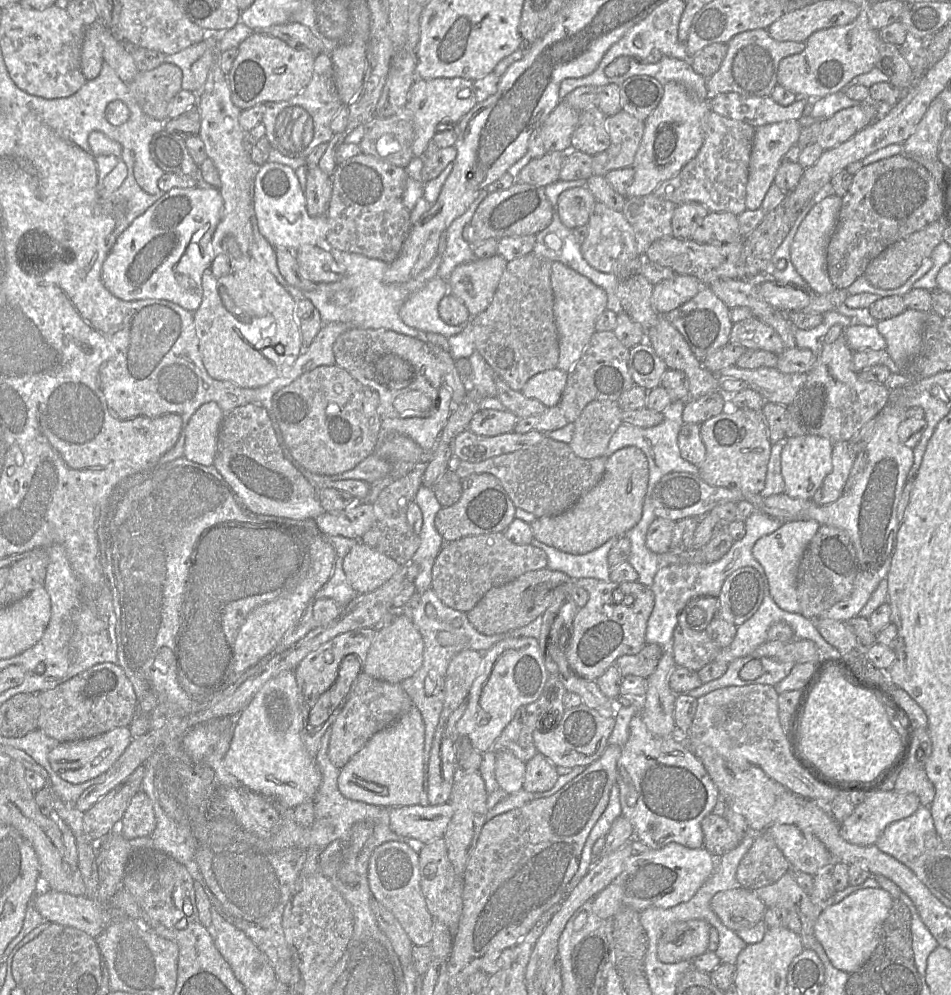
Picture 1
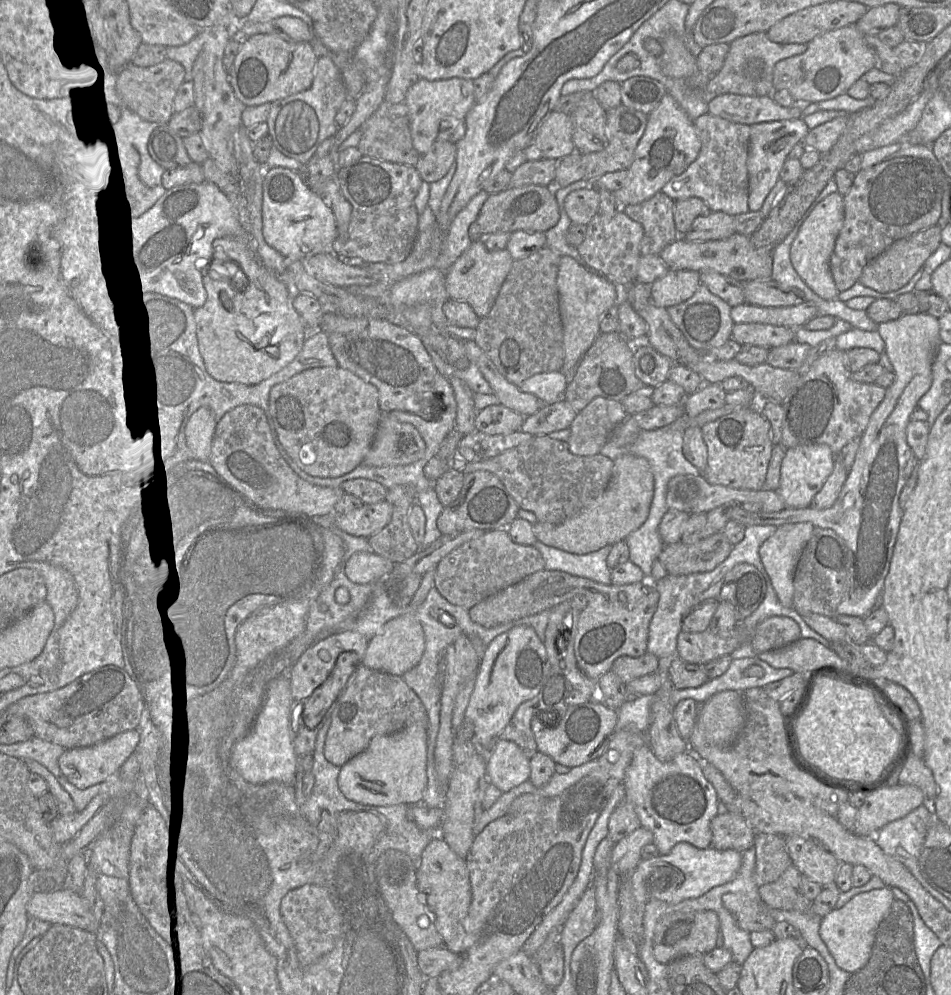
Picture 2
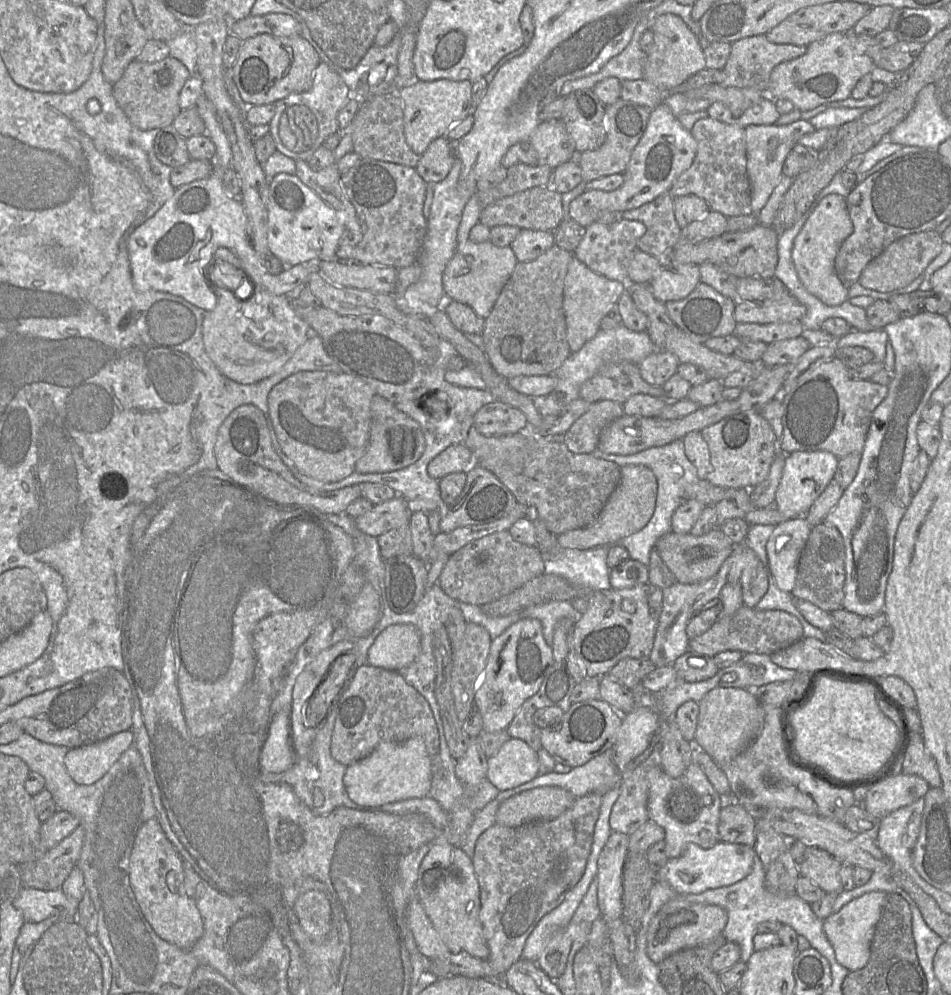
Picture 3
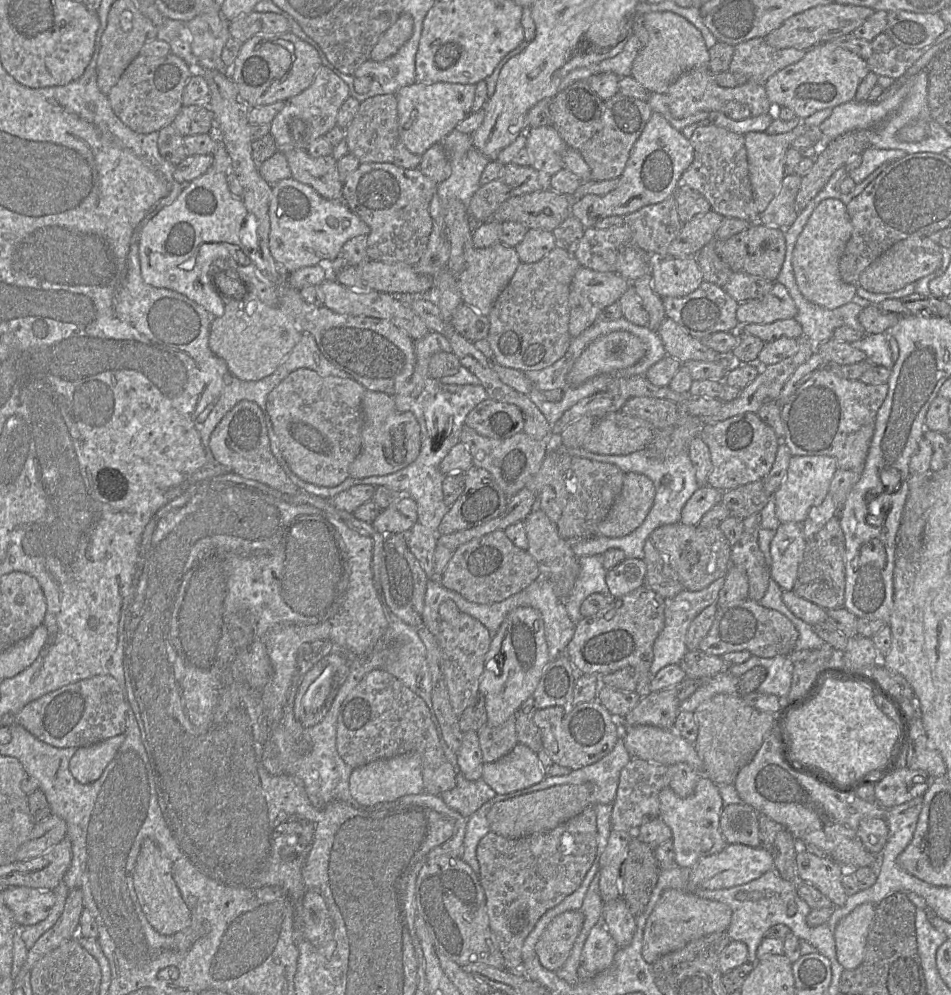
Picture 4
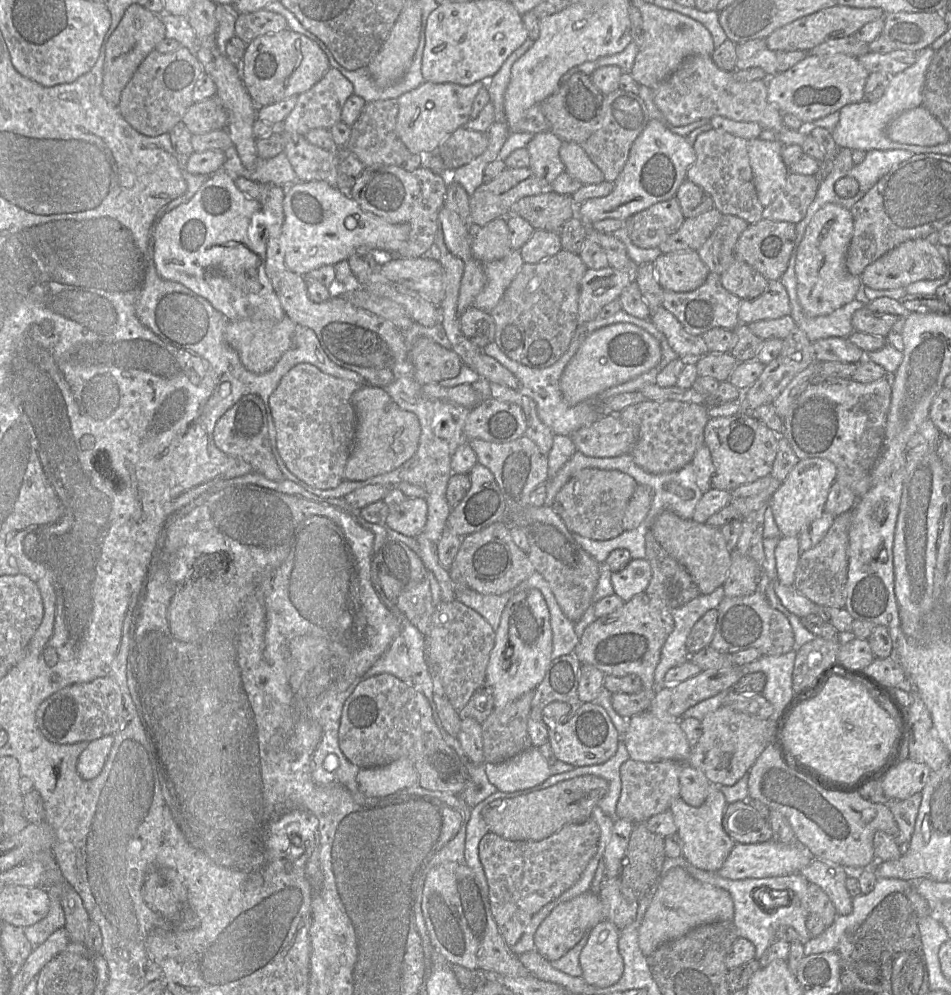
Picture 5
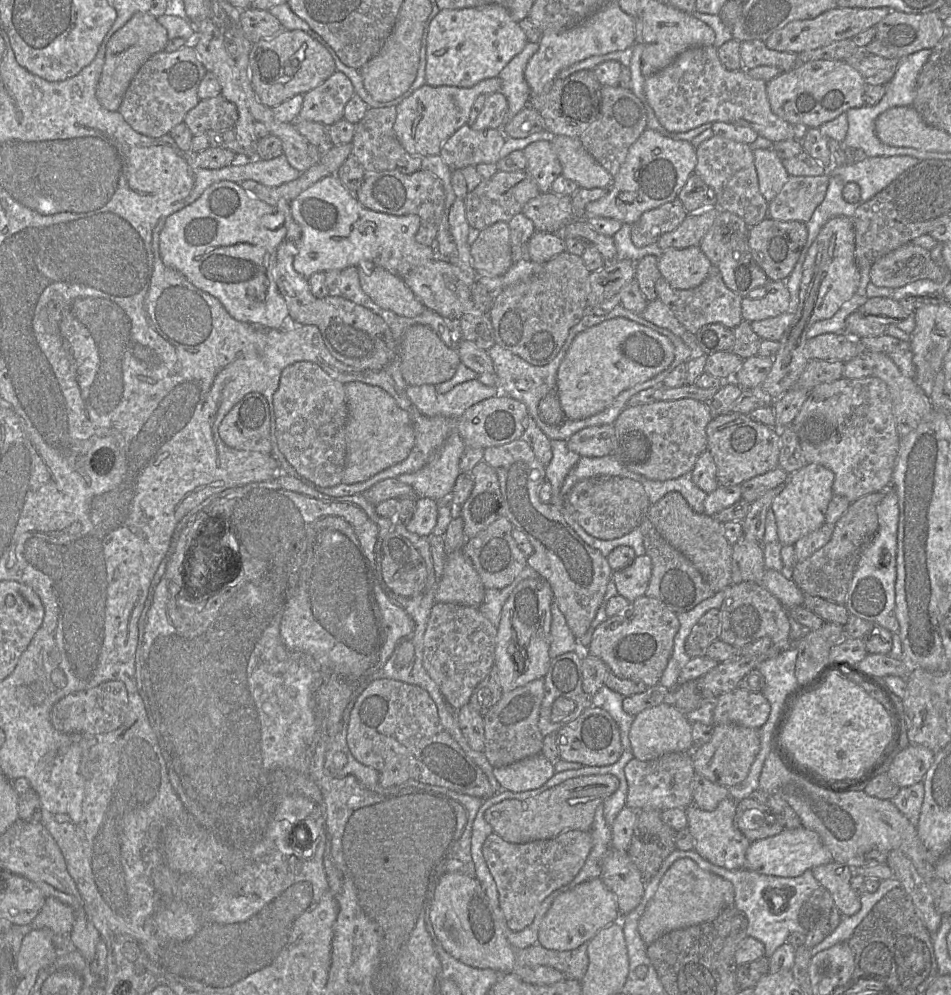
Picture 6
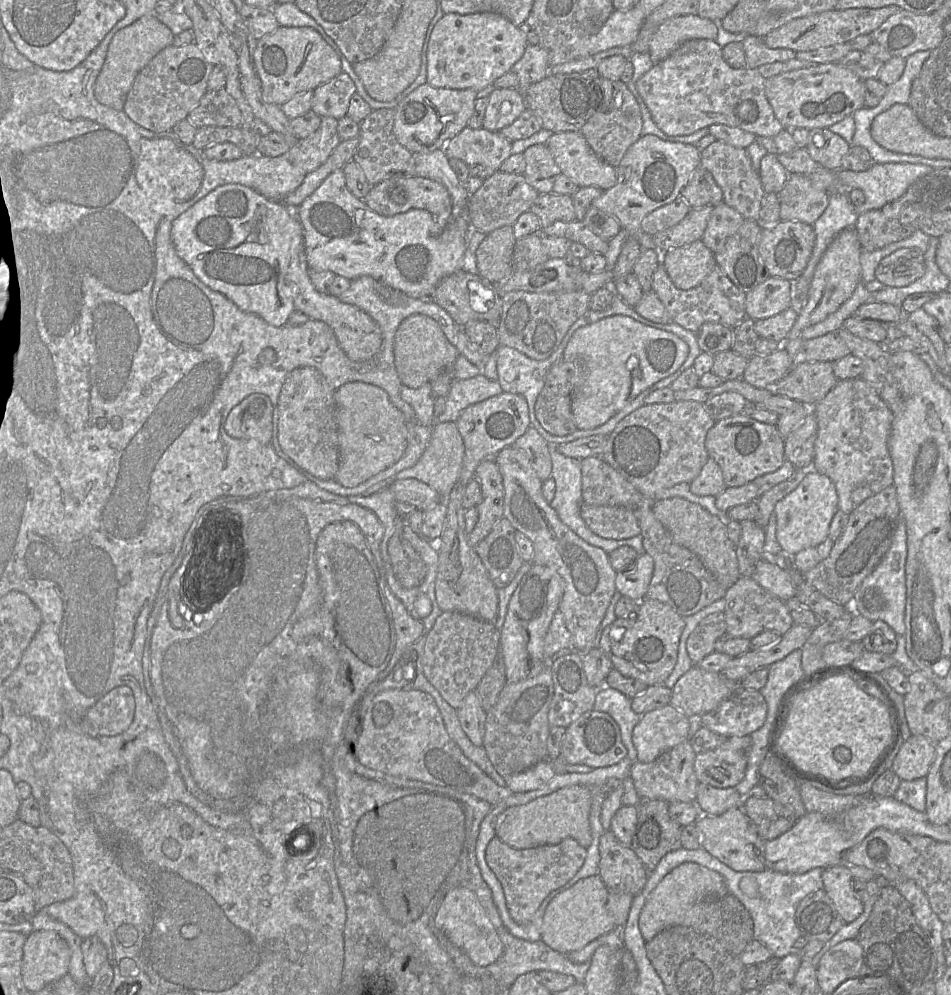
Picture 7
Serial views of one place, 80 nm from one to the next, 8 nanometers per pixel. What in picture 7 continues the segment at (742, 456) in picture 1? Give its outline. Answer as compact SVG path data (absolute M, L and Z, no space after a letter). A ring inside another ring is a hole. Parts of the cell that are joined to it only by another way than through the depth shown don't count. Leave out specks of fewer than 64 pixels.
M741 413L717 421L706 435L705 447L709 458L721 468L725 485L739 487L775 472L784 464L784 441L776 425L761 423Z

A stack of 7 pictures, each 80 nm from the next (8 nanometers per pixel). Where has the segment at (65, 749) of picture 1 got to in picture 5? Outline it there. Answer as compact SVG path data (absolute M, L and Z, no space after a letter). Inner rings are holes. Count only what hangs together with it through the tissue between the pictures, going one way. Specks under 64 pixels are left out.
M113 735L101 737L91 741L80 754L77 761L77 772L85 780L90 780L99 775L108 758L114 743Z

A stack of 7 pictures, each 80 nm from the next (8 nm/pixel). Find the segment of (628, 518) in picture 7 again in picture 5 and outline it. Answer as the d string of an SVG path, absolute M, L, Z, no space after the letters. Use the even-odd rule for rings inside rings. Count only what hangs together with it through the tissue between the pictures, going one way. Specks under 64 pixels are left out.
M585 468L577 471L557 493L551 508L573 535L610 540L624 532L623 518L638 483L618 470Z

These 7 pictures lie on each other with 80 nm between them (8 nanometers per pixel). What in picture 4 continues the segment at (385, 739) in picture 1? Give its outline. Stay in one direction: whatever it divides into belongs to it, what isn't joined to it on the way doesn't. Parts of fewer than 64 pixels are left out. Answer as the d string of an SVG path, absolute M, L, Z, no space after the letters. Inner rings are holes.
M412 752L376 760L355 768L349 779L349 788L354 799L366 807L393 801L405 795L422 793L424 792L422 758L419 753Z

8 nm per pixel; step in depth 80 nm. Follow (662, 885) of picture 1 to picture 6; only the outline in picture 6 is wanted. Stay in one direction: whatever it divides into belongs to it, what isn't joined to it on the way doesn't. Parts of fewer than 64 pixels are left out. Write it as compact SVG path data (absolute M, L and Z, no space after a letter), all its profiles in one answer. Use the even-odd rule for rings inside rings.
M803 826L751 842L745 855L744 869L777 877L798 877L806 870L832 862L829 850L819 835Z

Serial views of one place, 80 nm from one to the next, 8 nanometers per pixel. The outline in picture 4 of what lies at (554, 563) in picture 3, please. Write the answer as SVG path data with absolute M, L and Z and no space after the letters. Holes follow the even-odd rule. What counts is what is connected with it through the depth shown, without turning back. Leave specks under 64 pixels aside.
M603 554L578 557L579 575L564 605L571 620L577 624L582 618L580 607L582 602L591 594L608 594L606 582L608 570L603 564Z

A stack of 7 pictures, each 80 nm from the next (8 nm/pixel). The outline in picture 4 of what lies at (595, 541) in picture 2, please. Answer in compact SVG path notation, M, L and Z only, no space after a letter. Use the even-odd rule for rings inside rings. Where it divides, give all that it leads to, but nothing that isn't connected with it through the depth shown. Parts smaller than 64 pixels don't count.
M635 472L626 473L622 491L599 524L597 535L618 538L634 532L648 516L655 494L650 478Z

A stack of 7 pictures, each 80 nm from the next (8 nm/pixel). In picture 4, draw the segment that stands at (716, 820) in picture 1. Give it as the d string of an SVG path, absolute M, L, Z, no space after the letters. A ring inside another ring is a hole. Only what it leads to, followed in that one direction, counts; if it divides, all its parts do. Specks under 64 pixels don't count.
M745 803L729 804L720 815L720 830L728 844L760 847L758 812Z

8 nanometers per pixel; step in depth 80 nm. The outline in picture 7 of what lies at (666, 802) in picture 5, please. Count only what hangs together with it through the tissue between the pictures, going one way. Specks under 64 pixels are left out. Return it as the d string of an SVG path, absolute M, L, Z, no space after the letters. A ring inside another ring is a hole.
M688 739L667 750L652 762L634 762L630 767L629 776L640 799L664 800L669 804L695 802L699 783L694 772L695 757L696 753Z

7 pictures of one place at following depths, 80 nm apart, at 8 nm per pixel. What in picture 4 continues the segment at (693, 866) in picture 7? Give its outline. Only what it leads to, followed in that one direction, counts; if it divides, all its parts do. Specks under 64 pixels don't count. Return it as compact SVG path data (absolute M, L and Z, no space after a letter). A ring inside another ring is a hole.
M668 889L663 892L646 921L643 932L643 959L653 964L661 956L679 950L695 939L714 932L726 931L731 917L732 910L725 903L703 899L676 889Z

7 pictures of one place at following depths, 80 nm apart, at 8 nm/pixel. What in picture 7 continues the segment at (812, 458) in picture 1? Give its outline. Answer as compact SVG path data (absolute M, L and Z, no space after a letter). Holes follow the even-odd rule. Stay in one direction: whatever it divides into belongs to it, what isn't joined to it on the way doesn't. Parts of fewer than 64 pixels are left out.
M808 469L798 487L780 500L774 508L776 516L776 539L782 551L789 557L803 549L822 543L829 533L830 523L839 510L834 483L825 475Z

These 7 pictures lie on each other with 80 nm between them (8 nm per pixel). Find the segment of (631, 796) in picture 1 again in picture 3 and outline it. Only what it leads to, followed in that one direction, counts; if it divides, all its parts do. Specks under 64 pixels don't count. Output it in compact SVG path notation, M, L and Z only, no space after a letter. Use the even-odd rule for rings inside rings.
M692 762L678 778L670 777L657 763L653 763L647 771L647 780L649 820L664 828L665 853L669 859L681 856L687 843L709 849L720 842L718 832L720 795L697 763Z

